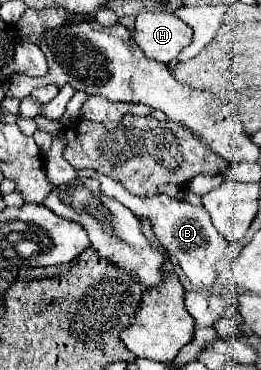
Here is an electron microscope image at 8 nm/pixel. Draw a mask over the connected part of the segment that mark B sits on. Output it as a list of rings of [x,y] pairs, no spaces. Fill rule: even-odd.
[[[79,169],[77,177],[81,179],[97,179],[101,183],[101,193],[125,203],[135,215],[147,217],[153,223],[155,235],[159,237],[161,245],[167,249],[171,257],[175,257],[185,271],[187,279],[195,287],[209,287],[215,283],[215,273],[217,273],[217,263],[223,261],[229,255],[229,243],[221,233],[213,227],[209,213],[203,207],[193,207],[181,199],[173,199],[169,195],[155,195],[155,197],[135,197],[129,191],[123,189],[123,185],[109,175],[103,175],[93,169]]]

